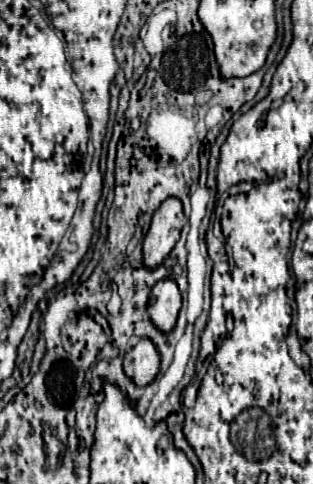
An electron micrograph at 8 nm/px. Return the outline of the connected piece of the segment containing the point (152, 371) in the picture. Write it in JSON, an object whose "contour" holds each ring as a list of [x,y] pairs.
{"contour":[[[140,338],[124,356],[124,372],[138,384],[148,386],[160,370],[160,354],[150,338]]]}

